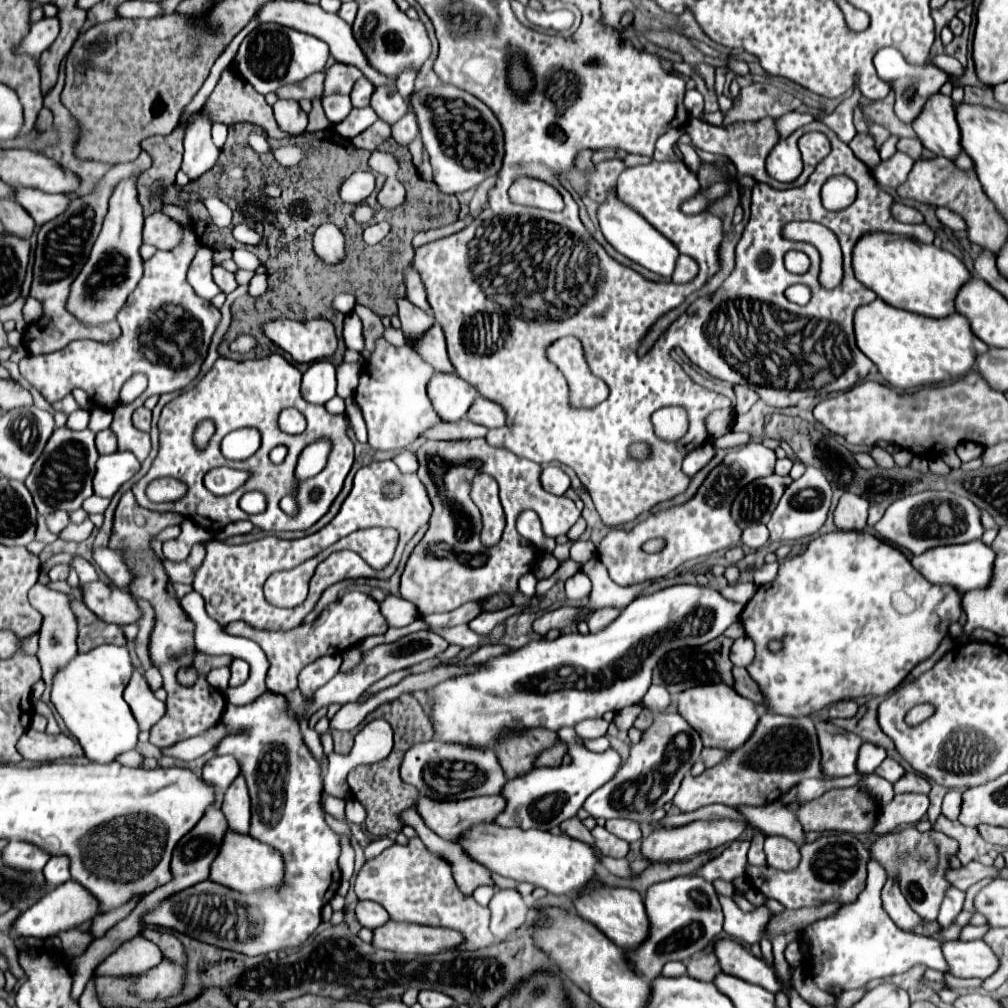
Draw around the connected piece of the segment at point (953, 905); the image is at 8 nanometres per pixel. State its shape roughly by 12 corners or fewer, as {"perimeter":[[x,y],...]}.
{"perimeter":[[948,888],[938,924],[942,930],[954,924],[962,912],[964,892]]}

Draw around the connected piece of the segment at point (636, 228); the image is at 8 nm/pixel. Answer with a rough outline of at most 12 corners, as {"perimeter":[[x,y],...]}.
{"perimeter":[[616,194],[598,210],[604,238],[672,278],[678,248]]}

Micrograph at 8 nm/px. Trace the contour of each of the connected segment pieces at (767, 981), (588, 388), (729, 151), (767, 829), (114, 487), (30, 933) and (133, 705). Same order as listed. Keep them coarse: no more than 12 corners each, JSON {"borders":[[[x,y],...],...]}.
{"borders":[[[718,940],[722,972],[758,984],[772,994],[782,982],[736,940]],[[556,340],[548,358],[570,384],[572,406],[606,400],[608,386],[592,374],[580,340]],[[690,118],[692,146],[722,154],[738,176],[778,190],[802,186],[766,174],[764,160],[778,142],[770,118],[726,128]],[[780,802],[736,806],[768,836],[780,834],[804,844],[794,812]],[[132,452],[100,456],[94,494],[112,498],[134,478],[140,462]],[[68,880],[12,922],[18,938],[48,938],[98,914]],[[138,672],[124,690],[124,700],[140,730],[150,730],[166,714]]]}

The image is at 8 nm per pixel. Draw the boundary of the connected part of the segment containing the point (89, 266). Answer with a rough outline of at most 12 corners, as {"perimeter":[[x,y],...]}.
{"perimeter":[[138,176],[116,184],[66,310],[116,320],[142,278]]}

